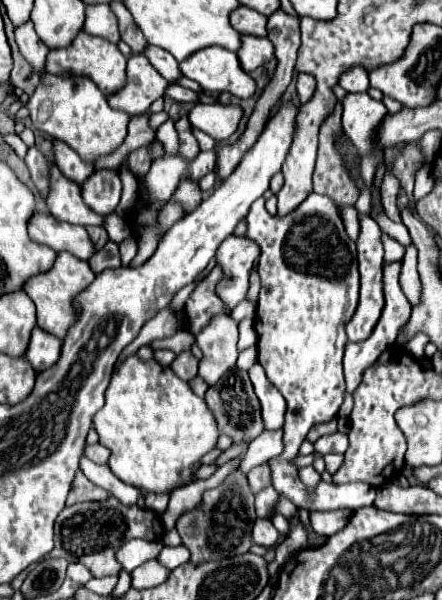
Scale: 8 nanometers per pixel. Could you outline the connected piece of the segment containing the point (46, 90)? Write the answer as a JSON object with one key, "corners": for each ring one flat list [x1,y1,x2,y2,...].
{"corners":[[48,74,40,80,40,86,24,106,30,112,34,128,46,132,52,138,64,140,72,150,80,154,84,162,90,164,116,152,128,134,130,116,122,110,110,108,106,96,94,86,94,82,90,82,90,78]]}

